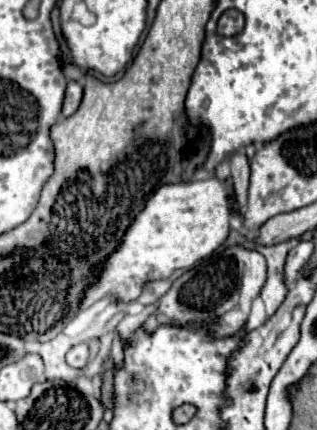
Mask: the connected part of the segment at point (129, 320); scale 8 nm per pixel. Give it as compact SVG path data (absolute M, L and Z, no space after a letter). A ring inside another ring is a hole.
M148 305L142 313L138 313L138 315L126 315L120 323L118 323L118 327L116 327L116 333L120 335L120 339L122 339L122 345L126 347L126 345L130 345L130 339L132 339L132 335L134 335L134 331L146 321L146 317L148 315L152 315L154 313L154 305Z

